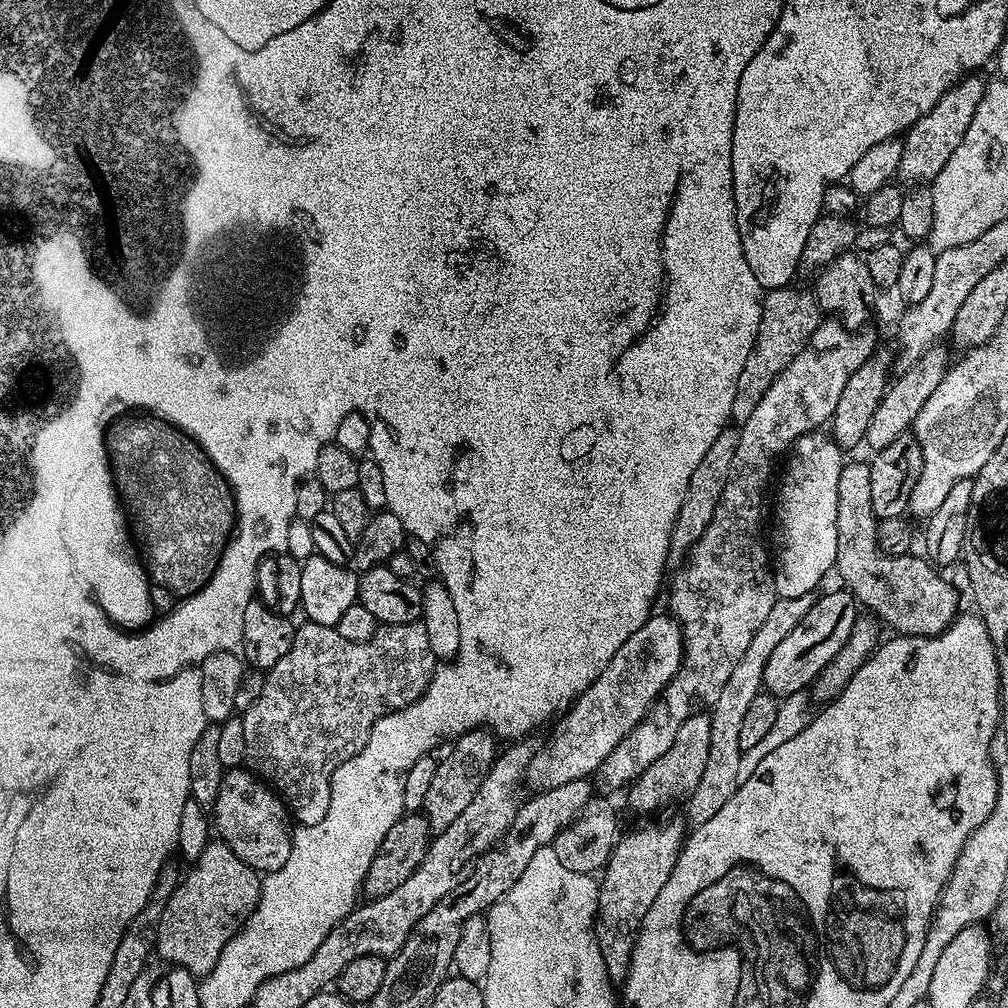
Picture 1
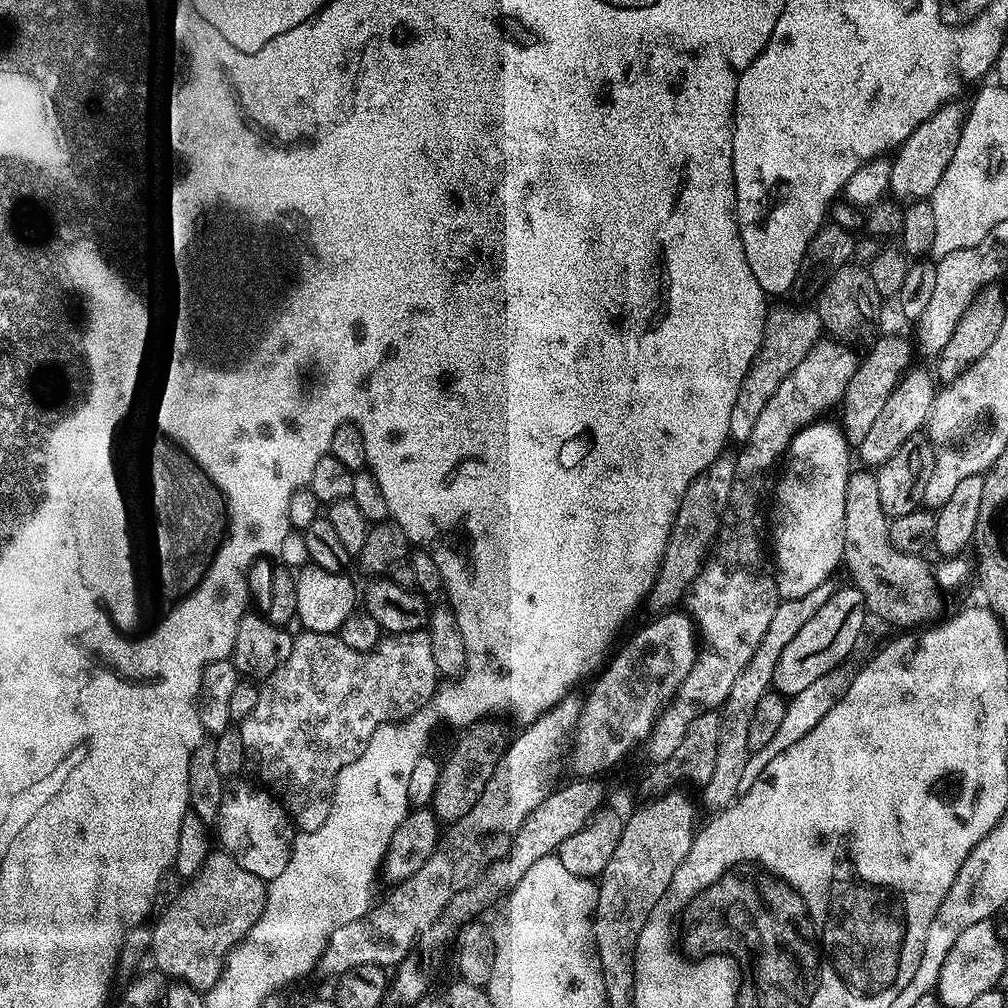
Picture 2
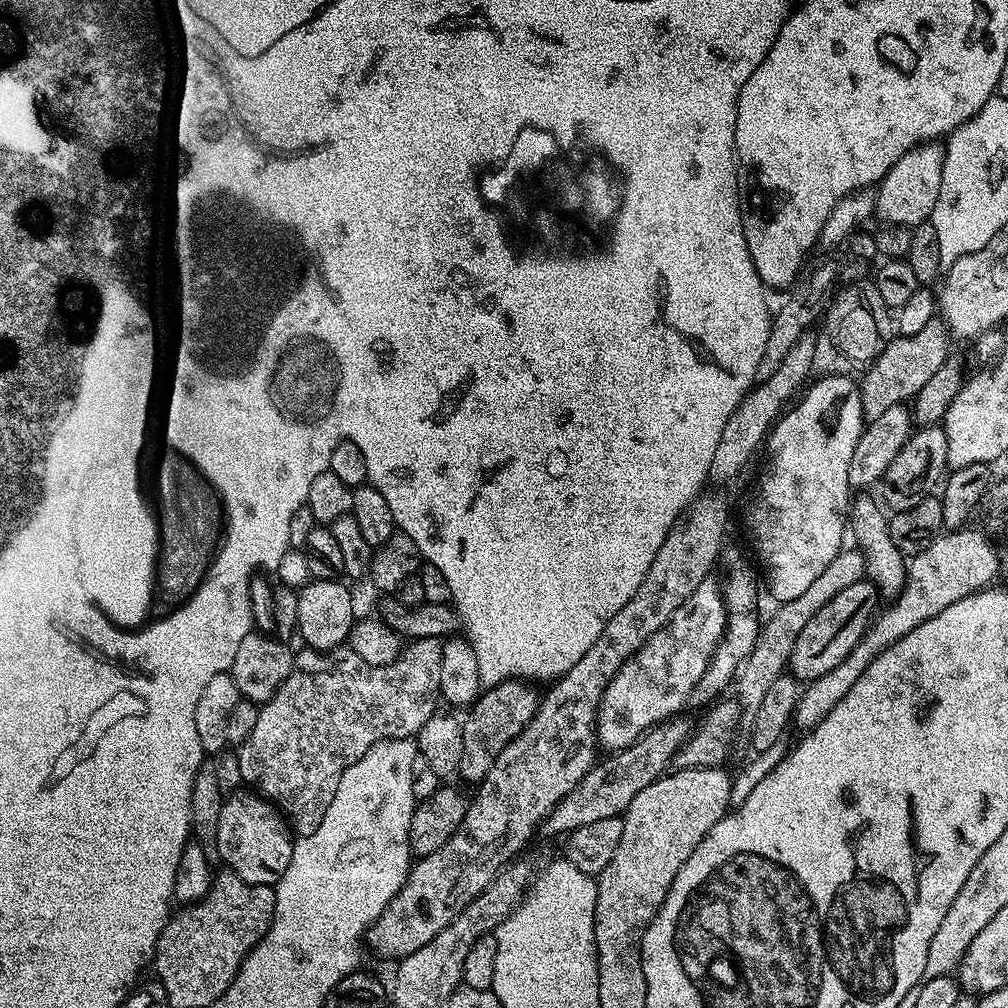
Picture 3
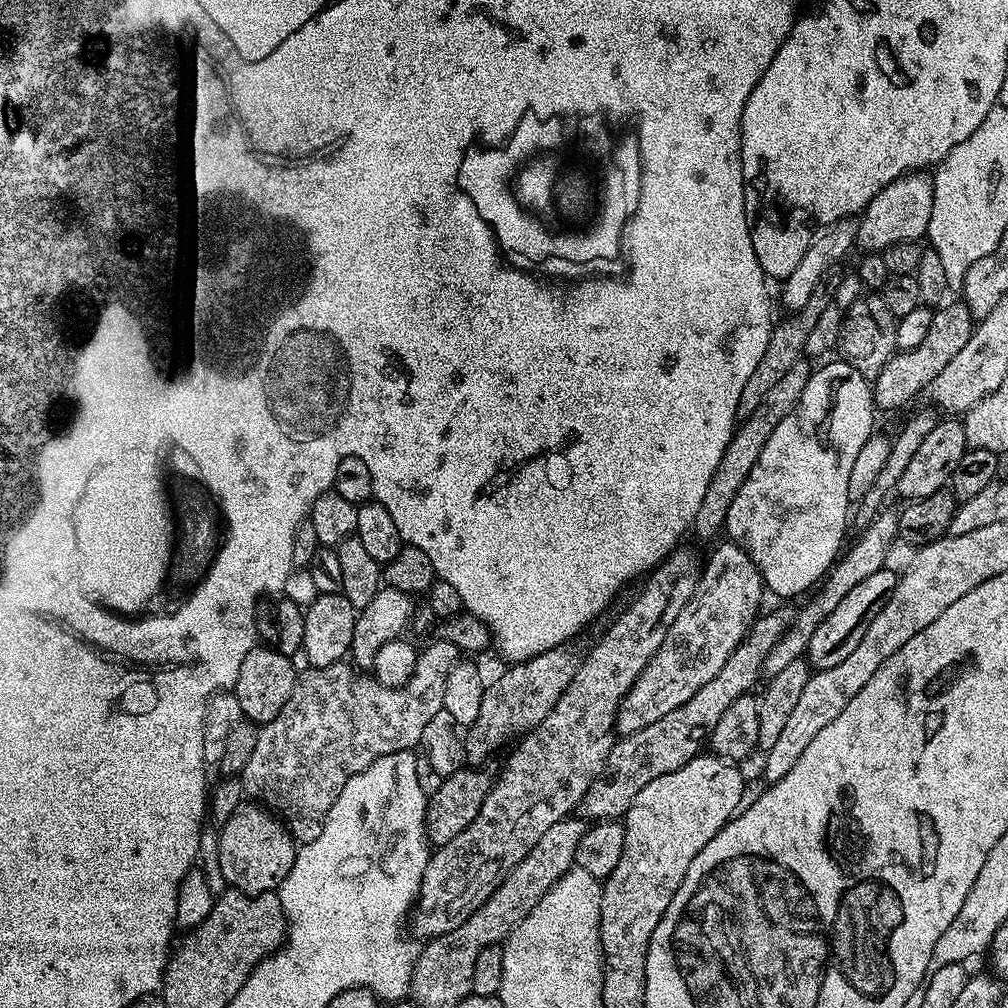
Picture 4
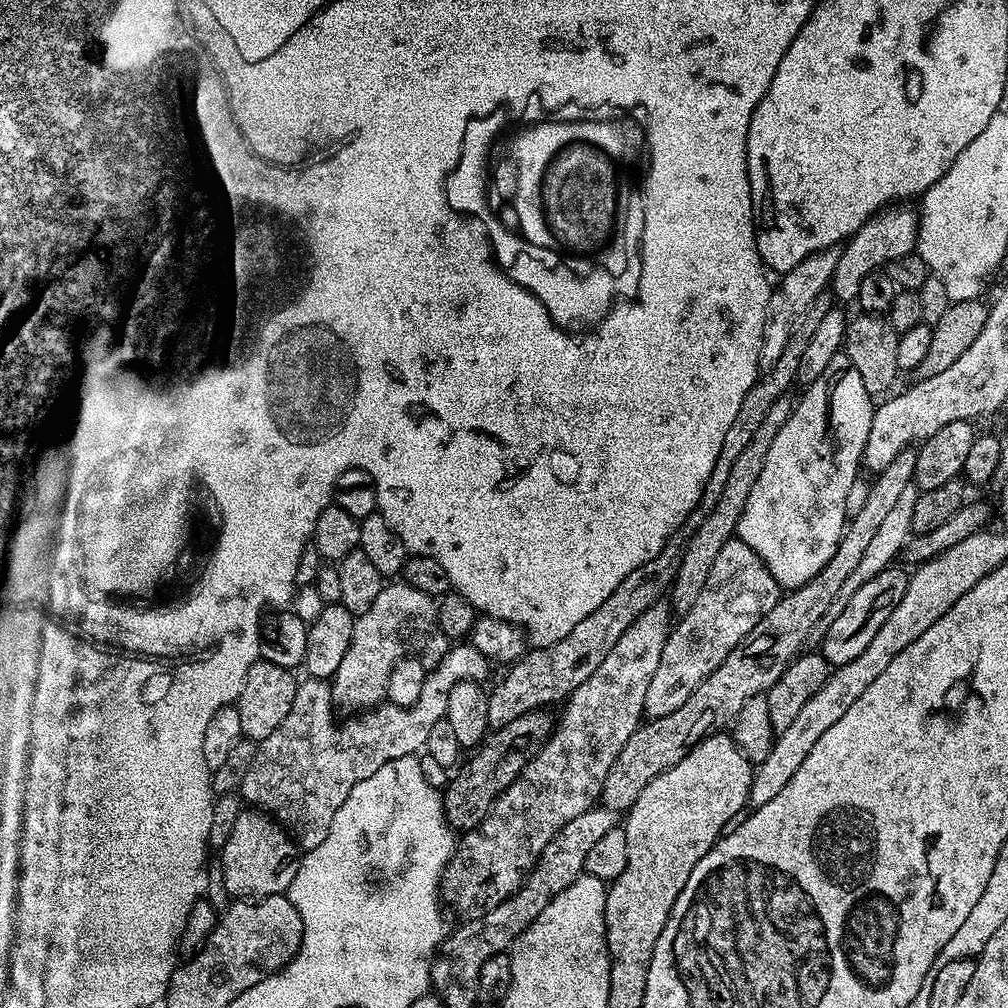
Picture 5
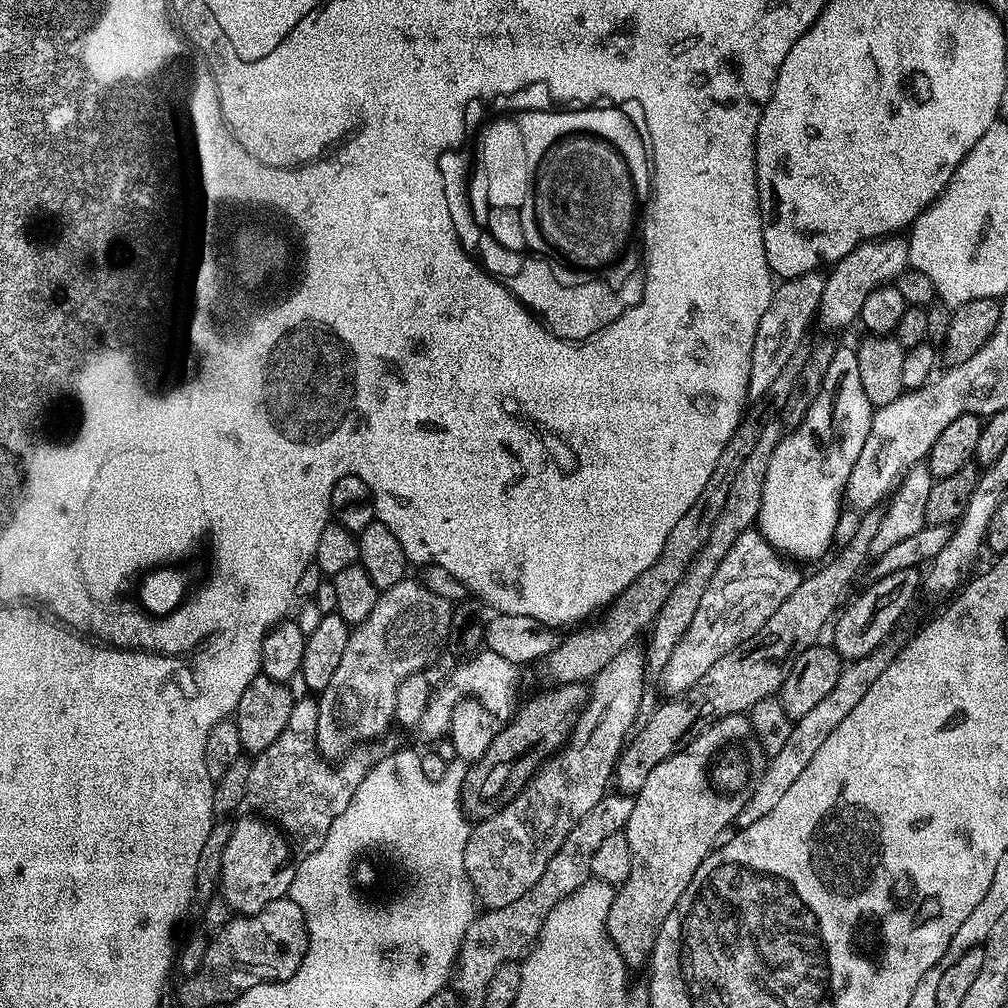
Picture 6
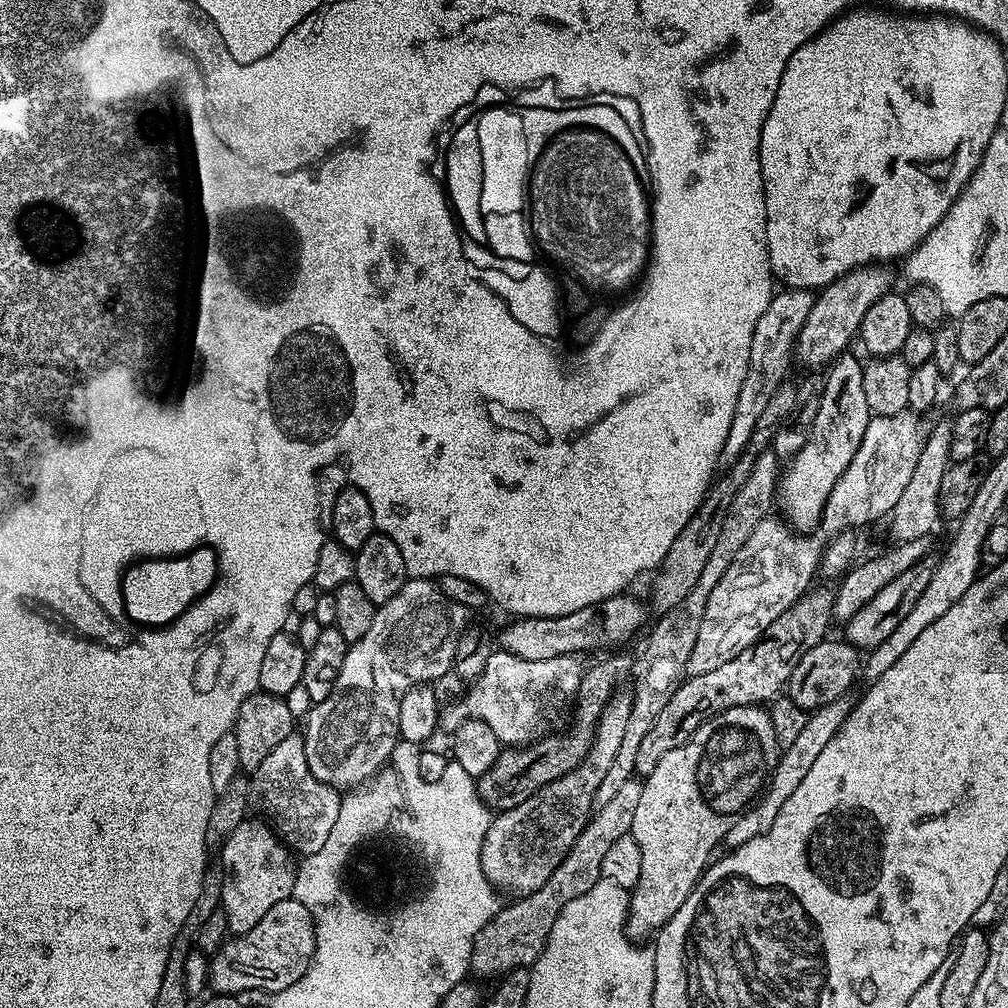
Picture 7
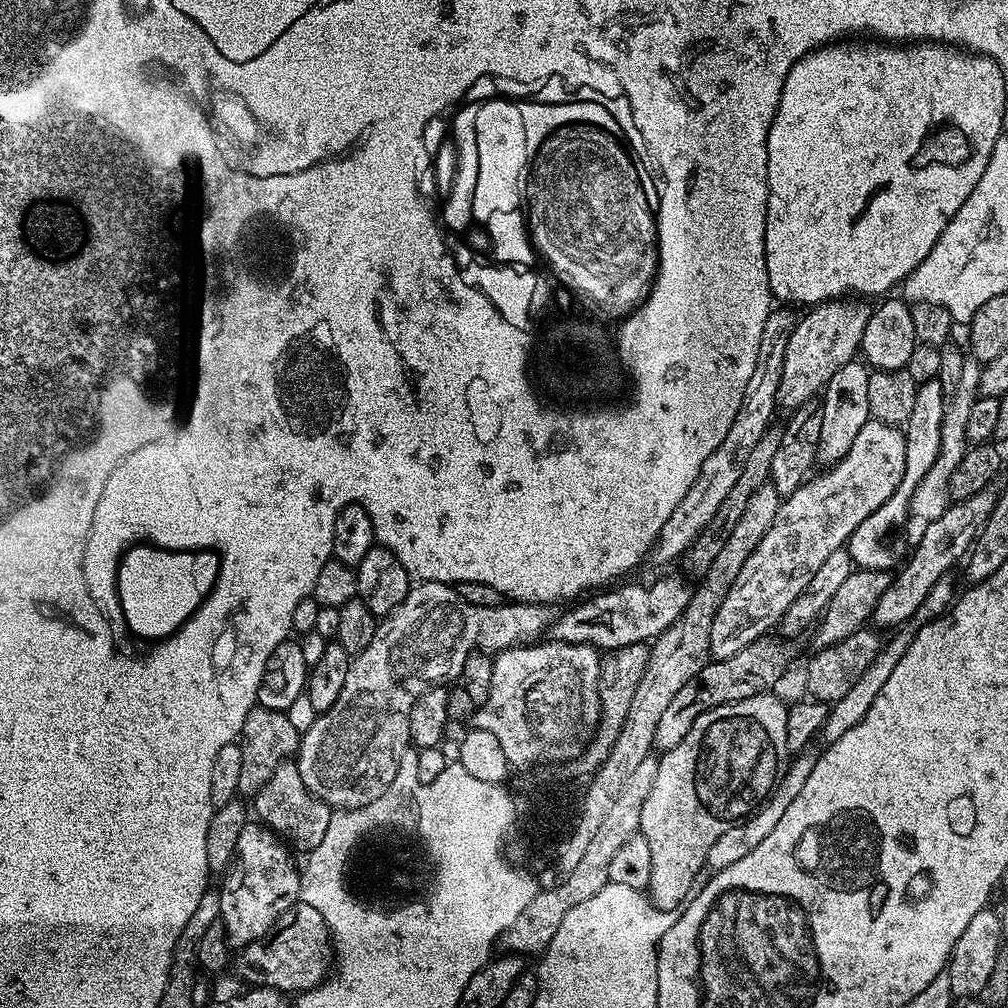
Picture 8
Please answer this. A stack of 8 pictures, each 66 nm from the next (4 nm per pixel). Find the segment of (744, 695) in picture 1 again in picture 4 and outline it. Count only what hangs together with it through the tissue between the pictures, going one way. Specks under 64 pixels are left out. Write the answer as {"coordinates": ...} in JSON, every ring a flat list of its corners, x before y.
{"coordinates":[[881,511,880,515,859,533,860,537,857,538,856,542,852,546,850,544,843,555,829,568,827,576,815,589,814,595,816,597,797,614,796,620,794,616,794,623,784,631,784,637,774,646,774,650,770,650,770,654,766,654,763,671,765,677,786,670,786,666,790,666,790,662,801,659,808,651,810,634,814,634,814,630,818,630,818,626,832,613,834,606,838,606,838,602,842,602,842,598,846,598,846,594,850,594,850,590,854,590,854,586,858,586,858,582,870,578,870,574,885,567,887,560,884,559,888,556,888,547,891,546,892,539,897,539,899,530,897,513,888,511]]}

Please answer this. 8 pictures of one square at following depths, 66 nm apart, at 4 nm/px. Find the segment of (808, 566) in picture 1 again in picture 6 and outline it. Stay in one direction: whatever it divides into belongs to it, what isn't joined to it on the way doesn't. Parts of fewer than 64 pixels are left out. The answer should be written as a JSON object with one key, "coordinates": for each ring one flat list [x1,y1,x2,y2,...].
{"coordinates":[[825,386,804,420,791,429,792,436,780,439,766,470,766,482,762,482,762,502,756,518,758,531,777,553,796,562,819,561,819,556,833,547,832,535,842,511,848,479,858,454,862,454,862,446,866,446,873,411,866,390,858,386]]}

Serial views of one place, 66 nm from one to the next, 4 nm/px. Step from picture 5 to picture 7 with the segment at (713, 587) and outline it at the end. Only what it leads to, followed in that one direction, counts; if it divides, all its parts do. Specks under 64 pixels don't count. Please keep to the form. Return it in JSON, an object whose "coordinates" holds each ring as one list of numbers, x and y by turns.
{"coordinates":[[769,518,758,522,746,546,738,550,726,574,722,574,718,586,710,592,706,614,702,614,702,626,698,628,698,642,694,642,694,650,690,650,688,676,718,670,718,666,742,654,746,646,768,629,774,618,813,587,812,579,817,579,820,566,822,540,812,536,816,534,801,534,780,520]]}

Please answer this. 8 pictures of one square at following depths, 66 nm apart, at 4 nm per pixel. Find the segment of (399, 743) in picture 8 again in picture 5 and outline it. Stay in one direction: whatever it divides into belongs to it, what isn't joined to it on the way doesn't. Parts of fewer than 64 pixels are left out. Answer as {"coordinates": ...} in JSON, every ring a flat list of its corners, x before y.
{"coordinates":[[403,582,385,583,370,608,354,619,350,647,342,658,342,666,338,666,330,680,333,701,344,708,371,710,377,707,387,697,390,670,411,653,408,651,412,643,415,645,422,634,435,627,437,601,433,597]]}

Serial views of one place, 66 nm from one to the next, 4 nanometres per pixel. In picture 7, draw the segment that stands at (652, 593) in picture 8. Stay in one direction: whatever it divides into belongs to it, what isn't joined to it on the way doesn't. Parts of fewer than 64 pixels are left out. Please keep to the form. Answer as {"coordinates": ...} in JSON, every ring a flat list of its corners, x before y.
{"coordinates":[[628,595,611,596,602,602,582,606,582,610,574,610,574,614,526,616,513,619,511,621,513,624,506,625,500,632,499,651,509,652,527,660,541,660,585,654,584,652,590,652,594,648,623,645,620,644,623,640,630,639,644,623,645,625,649,623,648,612,644,609,643,602]]}

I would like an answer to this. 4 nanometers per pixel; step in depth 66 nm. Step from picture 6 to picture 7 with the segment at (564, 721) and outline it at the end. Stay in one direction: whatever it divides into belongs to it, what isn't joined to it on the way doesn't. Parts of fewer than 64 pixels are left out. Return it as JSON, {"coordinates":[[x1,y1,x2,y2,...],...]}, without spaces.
{"coordinates":[[624,650,613,651,613,656,608,656,605,660,598,661,593,668,589,667,585,671,583,678,580,680,580,688,576,691,574,702,582,708,588,708,588,712,582,713,577,718,572,726,572,732,564,732,561,736,547,736,547,734,544,734,533,740,530,744,505,747,501,751,499,758,494,762,494,766,490,766,490,770,486,774,478,777,474,784,474,792,488,809,495,810,497,813,510,810,515,804,526,802,526,798,530,798,535,792,542,790,542,786,562,778,567,772,574,770,584,761,585,756,588,754,588,749,592,747,596,722,600,718,604,705,611,700,612,693,621,687,620,680,626,679,625,681,627,681,634,672,633,657,630,658,626,653,620,651]]}

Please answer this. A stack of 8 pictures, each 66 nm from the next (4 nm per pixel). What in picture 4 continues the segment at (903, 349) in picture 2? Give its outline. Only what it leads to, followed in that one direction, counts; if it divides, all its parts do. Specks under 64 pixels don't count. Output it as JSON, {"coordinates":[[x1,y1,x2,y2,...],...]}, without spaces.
{"coordinates":[[948,302,937,307,932,314,929,333,919,346,906,352,897,351,873,379,873,405,879,411,896,410,912,401,923,389,925,391,934,378,938,378,938,374,942,374,942,370,950,366,950,362,960,353,962,346,970,342,973,327,974,317,967,304]]}

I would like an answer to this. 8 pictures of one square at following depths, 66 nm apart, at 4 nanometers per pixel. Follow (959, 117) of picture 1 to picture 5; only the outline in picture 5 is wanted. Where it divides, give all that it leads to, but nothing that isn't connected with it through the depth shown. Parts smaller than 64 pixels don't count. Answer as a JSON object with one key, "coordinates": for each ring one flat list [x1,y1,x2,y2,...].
{"coordinates":[[897,202,871,216,870,219,840,248,838,266,834,266,830,291,837,301,855,301,866,275,883,269,895,259,915,253,920,229,920,214,915,207]]}

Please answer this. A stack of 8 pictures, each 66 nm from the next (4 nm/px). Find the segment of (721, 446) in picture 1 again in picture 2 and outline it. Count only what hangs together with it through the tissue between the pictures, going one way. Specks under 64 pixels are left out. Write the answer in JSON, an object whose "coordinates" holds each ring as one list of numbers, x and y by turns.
{"coordinates":[[728,454,721,455,715,460,686,490,682,502,678,506,678,514,670,526,670,534,666,542,666,550,660,559,660,565,656,571,652,585,646,595,646,606,652,614,663,614,675,609,676,604,687,597,692,584,696,581,696,575,708,559,719,534,724,508,727,499,730,498,731,484,735,480,736,461]]}

